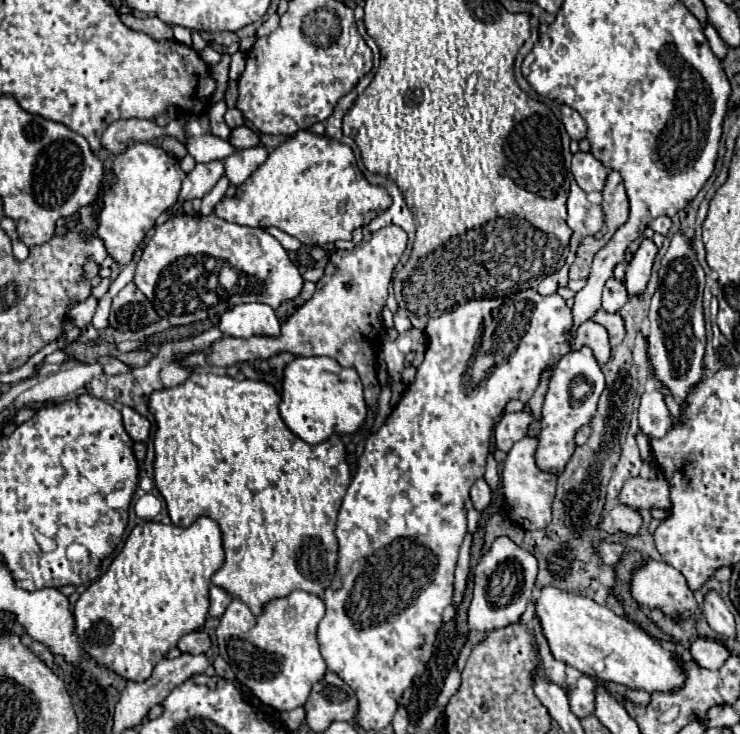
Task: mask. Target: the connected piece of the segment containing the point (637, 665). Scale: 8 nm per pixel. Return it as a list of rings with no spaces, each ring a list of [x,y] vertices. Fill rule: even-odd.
[[[544,586],[540,588],[540,596],[534,600],[534,606],[552,656],[574,666],[582,674],[600,676],[600,680],[644,690],[648,694],[678,690],[684,684],[684,672],[678,666],[674,652],[666,650],[636,624],[624,616],[616,616],[592,598]]]

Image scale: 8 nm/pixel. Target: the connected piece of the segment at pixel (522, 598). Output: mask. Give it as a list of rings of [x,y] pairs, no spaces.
[[[506,536],[498,538],[474,568],[474,598],[468,608],[468,628],[490,632],[518,622],[532,598],[536,574],[538,564],[530,552],[516,546]]]

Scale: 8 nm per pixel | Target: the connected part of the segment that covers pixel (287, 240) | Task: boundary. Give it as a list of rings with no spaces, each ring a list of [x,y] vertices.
[[[270,228],[270,230],[266,230],[266,232],[270,232],[288,252],[298,252],[300,250],[300,242],[296,240],[296,238],[292,238],[292,236],[288,236],[286,232],[282,232],[282,230],[278,230],[278,228]]]

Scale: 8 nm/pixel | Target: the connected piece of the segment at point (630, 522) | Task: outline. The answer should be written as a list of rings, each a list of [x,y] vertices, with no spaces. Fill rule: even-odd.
[[[616,504],[610,512],[604,514],[604,518],[596,524],[596,528],[600,532],[606,534],[616,534],[616,532],[626,532],[626,534],[638,534],[642,526],[642,518],[636,510],[624,506],[624,504]]]

